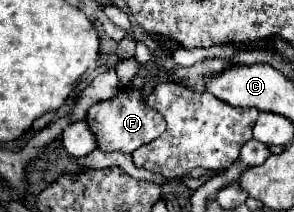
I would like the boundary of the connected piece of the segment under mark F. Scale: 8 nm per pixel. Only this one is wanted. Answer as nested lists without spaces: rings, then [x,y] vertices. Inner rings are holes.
[[[122,88],[114,98],[102,100],[98,104],[94,104],[88,110],[86,122],[90,126],[90,130],[96,136],[98,148],[102,148],[104,152],[112,152],[112,150],[120,150],[120,152],[134,152],[136,148],[156,140],[164,130],[166,130],[166,122],[162,118],[160,112],[156,112],[154,108],[148,108],[144,102],[144,94],[138,88]]]

